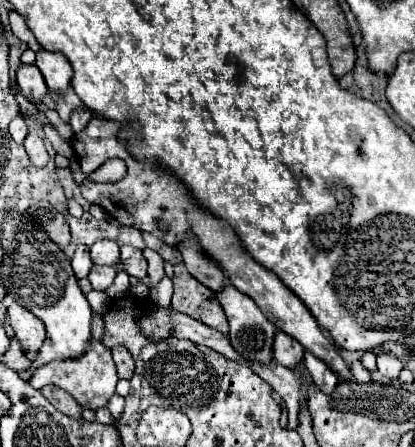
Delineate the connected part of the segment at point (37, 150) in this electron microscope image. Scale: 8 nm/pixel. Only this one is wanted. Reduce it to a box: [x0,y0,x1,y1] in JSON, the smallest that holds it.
[23,135,49,167]

